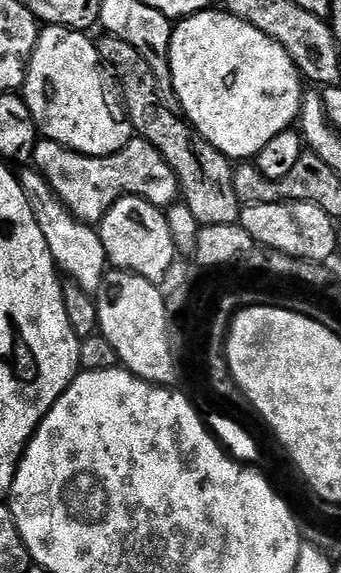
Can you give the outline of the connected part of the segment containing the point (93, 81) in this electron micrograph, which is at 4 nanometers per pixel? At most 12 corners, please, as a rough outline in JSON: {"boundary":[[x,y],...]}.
{"boundary":[[45,26],[22,94],[43,138],[113,155],[134,132],[108,104],[85,32]]}

